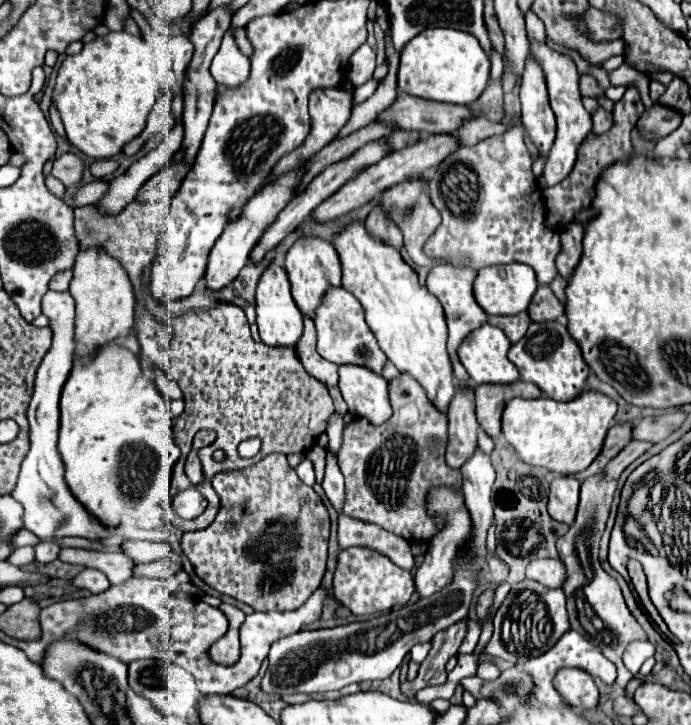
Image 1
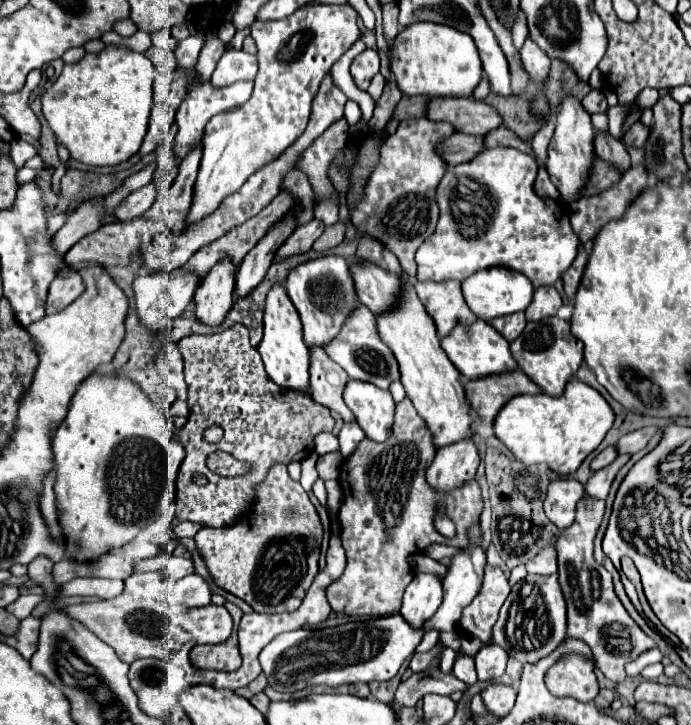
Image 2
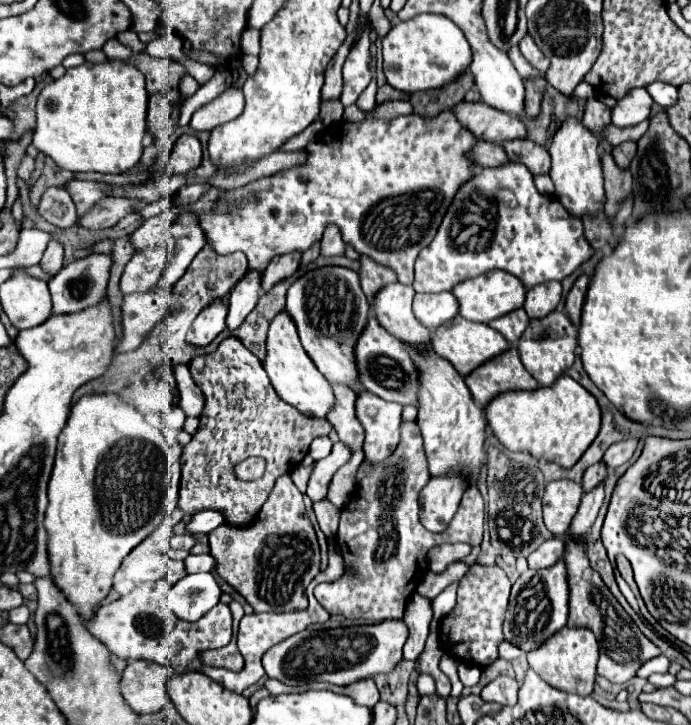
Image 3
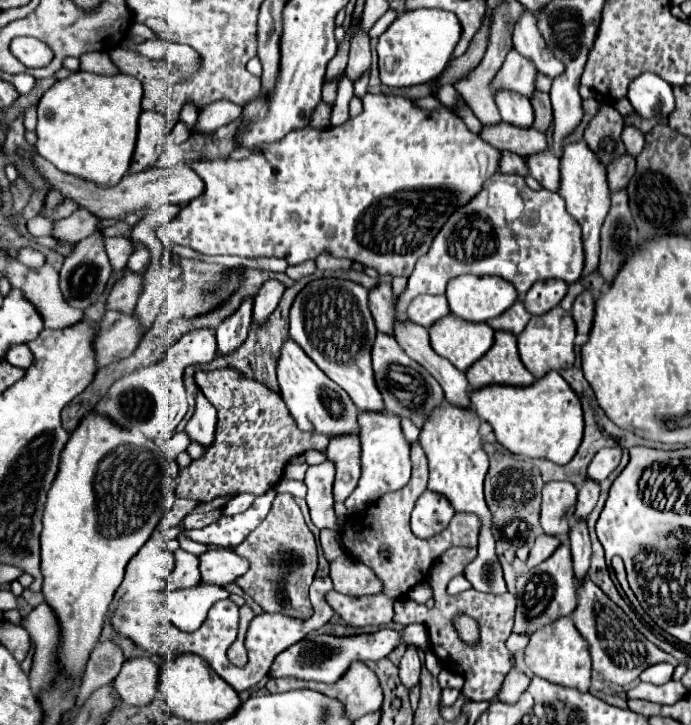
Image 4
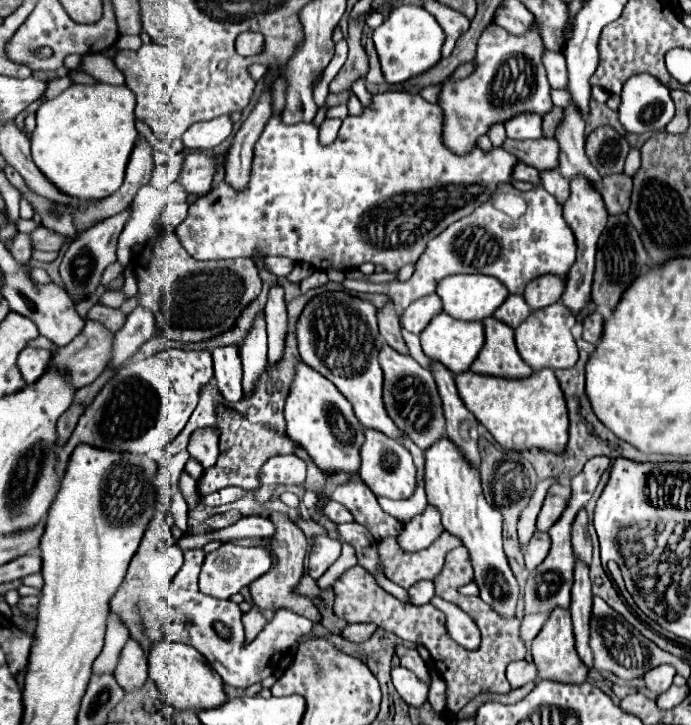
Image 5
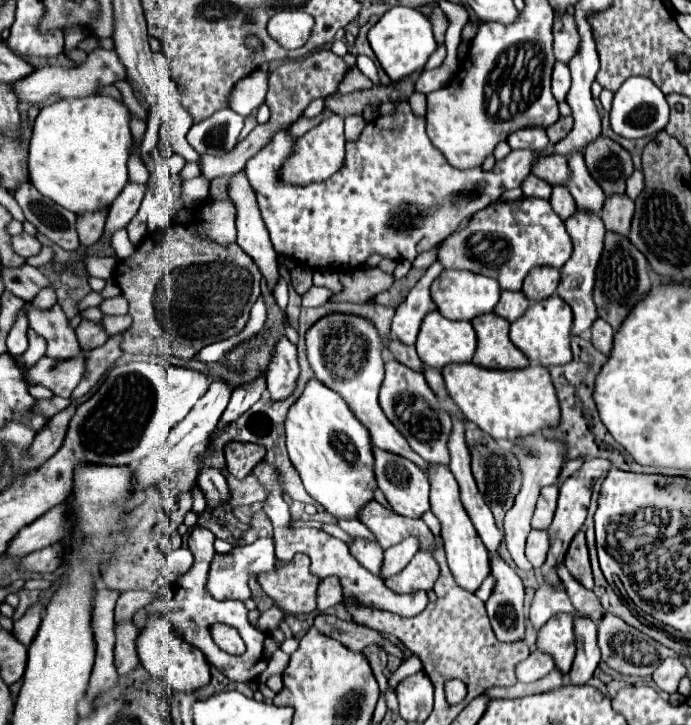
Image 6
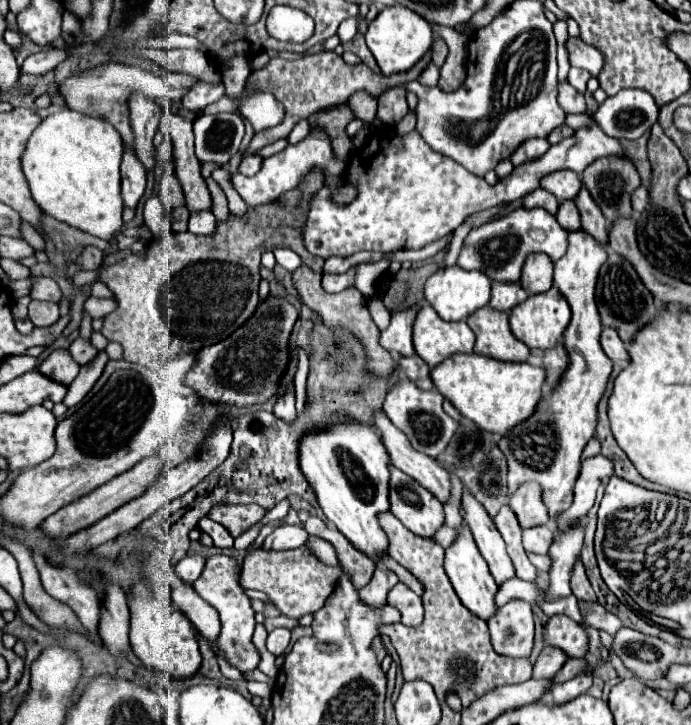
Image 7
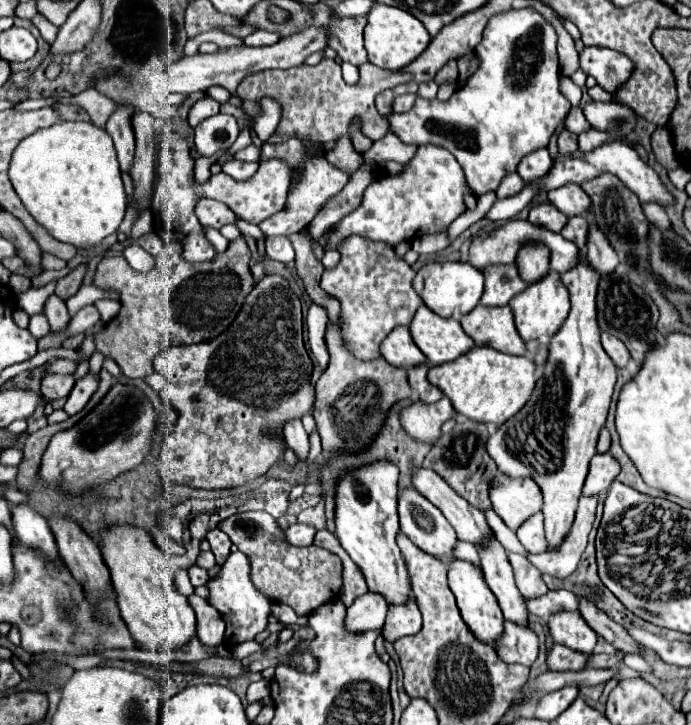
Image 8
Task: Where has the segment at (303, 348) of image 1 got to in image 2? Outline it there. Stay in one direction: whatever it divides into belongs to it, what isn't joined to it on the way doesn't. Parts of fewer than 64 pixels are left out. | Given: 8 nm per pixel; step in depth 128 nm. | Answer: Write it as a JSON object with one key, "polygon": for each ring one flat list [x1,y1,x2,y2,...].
{"polygon":[[320,348,310,352,310,386,314,400,328,410,334,410,342,416,344,422,352,422,354,414,344,404,344,388,348,382,348,374,328,358,328,354]]}

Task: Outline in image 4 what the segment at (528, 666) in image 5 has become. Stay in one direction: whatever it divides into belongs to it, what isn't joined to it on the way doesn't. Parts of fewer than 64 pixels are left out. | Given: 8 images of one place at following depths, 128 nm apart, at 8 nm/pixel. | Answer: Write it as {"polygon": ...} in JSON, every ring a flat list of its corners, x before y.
{"polygon":[[512,668,508,674,506,674,506,680,502,684,502,692,500,692,500,700,502,702,508,702,508,704,514,704,518,702,520,694,528,688,530,684,530,678,520,670,520,668]]}

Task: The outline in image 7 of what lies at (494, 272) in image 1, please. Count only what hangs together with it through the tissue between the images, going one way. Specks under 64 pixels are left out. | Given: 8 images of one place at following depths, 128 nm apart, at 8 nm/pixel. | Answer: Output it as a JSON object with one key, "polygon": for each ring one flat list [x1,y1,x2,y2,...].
{"polygon":[[458,264,440,268,424,282,424,298,432,304,432,308,440,314,442,320,466,320,478,308,488,306,490,300,490,280,484,272,464,270]]}

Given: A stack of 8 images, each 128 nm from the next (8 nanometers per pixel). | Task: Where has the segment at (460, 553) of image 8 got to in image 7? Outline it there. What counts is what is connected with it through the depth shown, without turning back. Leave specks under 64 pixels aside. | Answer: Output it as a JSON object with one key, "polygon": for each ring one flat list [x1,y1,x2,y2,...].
{"polygon":[[444,524,442,532,438,532,434,540,436,540,436,542,440,542,440,546,442,546,442,548,450,548,450,546,456,542,456,530,454,530,454,528,450,528,448,524]]}

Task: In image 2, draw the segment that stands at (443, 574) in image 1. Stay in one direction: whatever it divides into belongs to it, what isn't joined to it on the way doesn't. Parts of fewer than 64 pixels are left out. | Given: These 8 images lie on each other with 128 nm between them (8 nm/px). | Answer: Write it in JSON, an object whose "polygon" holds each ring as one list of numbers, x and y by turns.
{"polygon":[[416,574,404,592,400,614,412,628,422,628,428,622,442,600,442,582,434,574]]}

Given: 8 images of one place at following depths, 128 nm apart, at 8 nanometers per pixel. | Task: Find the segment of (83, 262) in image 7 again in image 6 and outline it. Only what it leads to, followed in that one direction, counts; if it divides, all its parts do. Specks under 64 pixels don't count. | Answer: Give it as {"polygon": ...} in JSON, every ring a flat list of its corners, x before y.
{"polygon":[[92,212,92,214,84,214,84,216,78,216,78,234,80,234,80,244,84,248,88,246,94,246,102,232,104,232,104,222,106,222,106,216,100,214,100,212]]}

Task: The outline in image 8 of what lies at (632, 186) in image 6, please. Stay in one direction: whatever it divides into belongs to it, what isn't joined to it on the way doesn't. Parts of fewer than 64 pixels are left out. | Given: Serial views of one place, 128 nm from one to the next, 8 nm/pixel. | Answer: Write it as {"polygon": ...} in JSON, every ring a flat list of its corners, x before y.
{"polygon":[[644,204,644,214,646,218,652,222,652,226,660,228,660,232,668,232,672,230,672,222,668,218,668,214,658,206,658,204]]}

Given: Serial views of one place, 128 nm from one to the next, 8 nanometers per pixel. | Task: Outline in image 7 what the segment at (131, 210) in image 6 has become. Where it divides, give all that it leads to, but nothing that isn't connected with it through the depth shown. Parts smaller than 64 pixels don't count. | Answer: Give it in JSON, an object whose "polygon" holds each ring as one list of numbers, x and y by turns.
{"polygon":[[124,146,124,156,122,156,122,198,124,198,124,206,136,208,138,200,144,194,144,188,146,188,146,170,138,162,132,148]]}

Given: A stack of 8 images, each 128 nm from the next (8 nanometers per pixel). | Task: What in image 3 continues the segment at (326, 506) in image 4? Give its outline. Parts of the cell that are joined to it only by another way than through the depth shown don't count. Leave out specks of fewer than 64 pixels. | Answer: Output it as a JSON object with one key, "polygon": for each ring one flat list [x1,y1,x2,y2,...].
{"polygon":[[338,441,333,446,333,458,322,458,322,460,314,462,314,470,310,474,308,492,306,492,312,502,320,502,326,498,328,484,330,484,334,472,342,466,342,462,346,464,348,460,350,460,348,446]]}

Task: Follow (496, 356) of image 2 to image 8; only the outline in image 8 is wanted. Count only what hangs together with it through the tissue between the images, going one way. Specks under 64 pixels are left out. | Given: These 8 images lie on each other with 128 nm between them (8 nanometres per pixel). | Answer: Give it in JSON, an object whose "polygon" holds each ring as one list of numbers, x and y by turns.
{"polygon":[[424,304,412,318,410,334,432,366,452,362,474,346,472,338,462,330,458,320,442,318]]}

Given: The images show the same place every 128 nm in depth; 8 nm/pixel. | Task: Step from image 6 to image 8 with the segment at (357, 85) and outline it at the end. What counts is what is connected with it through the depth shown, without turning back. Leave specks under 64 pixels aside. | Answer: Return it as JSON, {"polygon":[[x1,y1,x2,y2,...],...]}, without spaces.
{"polygon":[[356,128,352,130,352,142,354,142,356,152,360,152,360,154,364,154,372,146,372,140,368,140,366,136,362,136,362,132,356,130]]}

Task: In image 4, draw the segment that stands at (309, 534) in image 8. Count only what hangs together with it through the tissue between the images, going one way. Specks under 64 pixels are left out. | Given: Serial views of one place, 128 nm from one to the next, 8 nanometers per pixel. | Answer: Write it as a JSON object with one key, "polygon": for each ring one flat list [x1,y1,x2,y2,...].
{"polygon":[[212,548,200,556,200,574,204,584,228,586,248,572,248,560,242,560,232,548]]}

